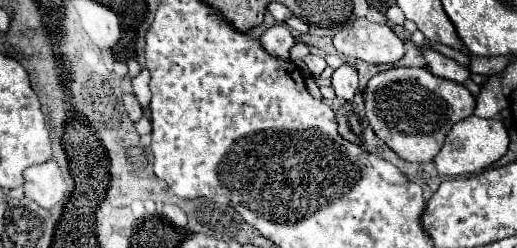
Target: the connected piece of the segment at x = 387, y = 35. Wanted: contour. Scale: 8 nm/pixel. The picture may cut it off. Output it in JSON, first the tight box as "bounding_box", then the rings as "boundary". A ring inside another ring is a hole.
{"bounding_box":[334,17,406,65],"boundary":[[[360,17],[352,25],[338,31],[334,35],[334,47],[348,57],[376,65],[396,63],[406,51],[406,45],[386,23],[370,21],[366,17]]]}

